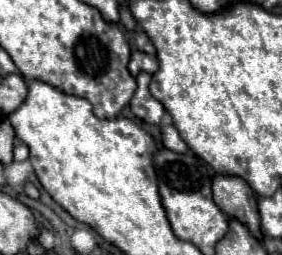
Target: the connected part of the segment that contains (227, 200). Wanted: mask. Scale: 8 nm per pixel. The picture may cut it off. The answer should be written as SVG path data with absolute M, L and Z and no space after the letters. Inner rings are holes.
M217 174L211 184L215 204L231 218L245 222L255 238L263 238L259 230L259 212L257 212L257 194L249 184L239 176L221 176Z

